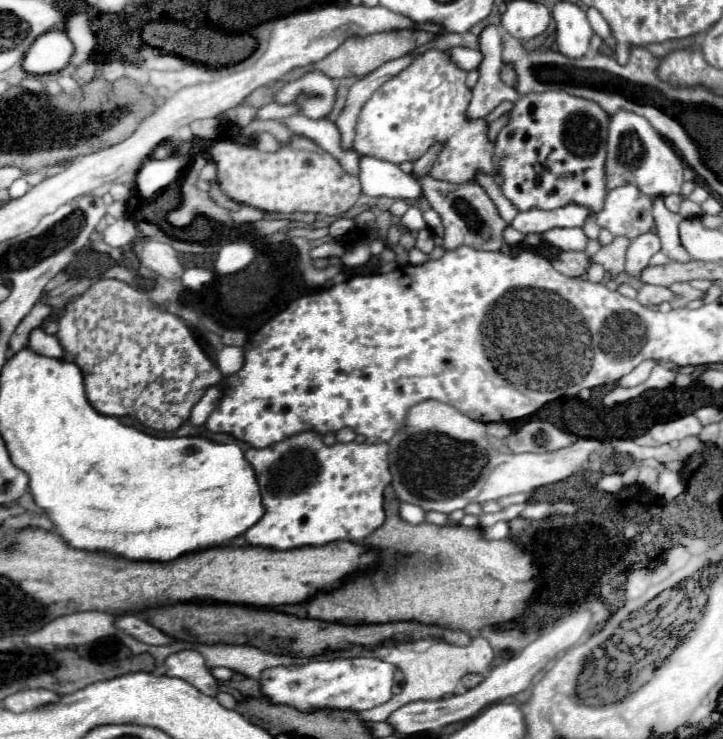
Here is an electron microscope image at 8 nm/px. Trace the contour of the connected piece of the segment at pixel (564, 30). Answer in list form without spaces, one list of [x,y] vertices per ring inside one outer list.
[[[561,1],[551,11],[557,25],[557,47],[563,55],[583,57],[589,51],[593,29],[585,17],[585,11],[569,1]]]

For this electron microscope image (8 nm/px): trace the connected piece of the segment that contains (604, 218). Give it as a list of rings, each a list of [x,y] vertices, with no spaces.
[[[623,185],[609,191],[603,211],[595,215],[599,227],[609,229],[613,235],[629,235],[635,239],[653,225],[651,197],[641,193],[635,185]]]

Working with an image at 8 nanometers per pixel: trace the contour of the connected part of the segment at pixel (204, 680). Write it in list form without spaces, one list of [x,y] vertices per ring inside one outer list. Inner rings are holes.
[[[179,651],[167,657],[165,661],[167,665],[167,675],[185,679],[187,683],[193,683],[193,687],[197,687],[201,693],[207,695],[217,695],[219,693],[219,683],[217,679],[211,675],[211,671],[205,667],[205,661],[201,659],[199,651]]]

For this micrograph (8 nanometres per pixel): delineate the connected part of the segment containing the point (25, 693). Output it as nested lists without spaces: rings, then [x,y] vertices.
[[[23,689],[5,697],[1,705],[9,711],[31,711],[41,703],[53,703],[53,699],[59,699],[59,695],[49,689]]]

